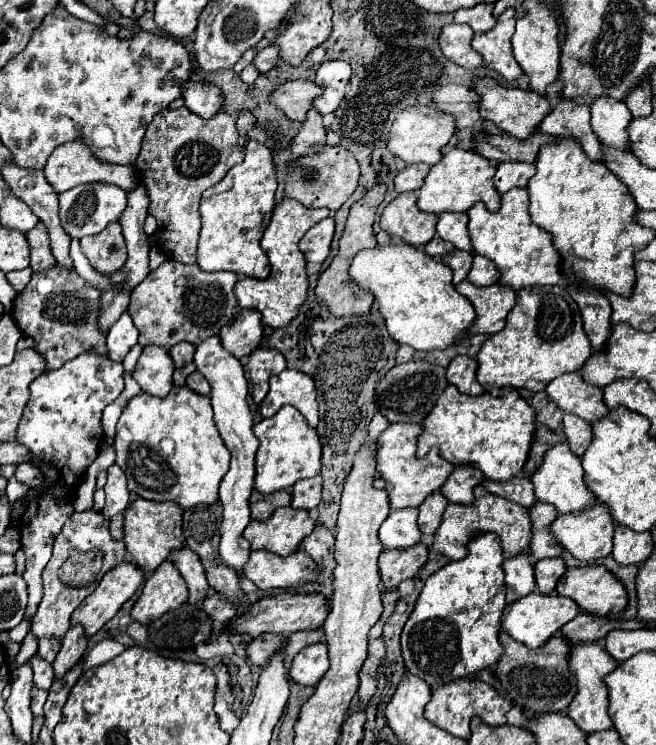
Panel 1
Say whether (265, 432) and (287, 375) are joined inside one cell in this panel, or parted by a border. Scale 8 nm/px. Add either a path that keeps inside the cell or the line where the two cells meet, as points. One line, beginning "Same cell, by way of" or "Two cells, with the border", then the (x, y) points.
Two cells, with the border (263, 419), (271, 418), (282, 406), (290, 405), (297, 408), (308, 421), (308, 424), (316, 429)

